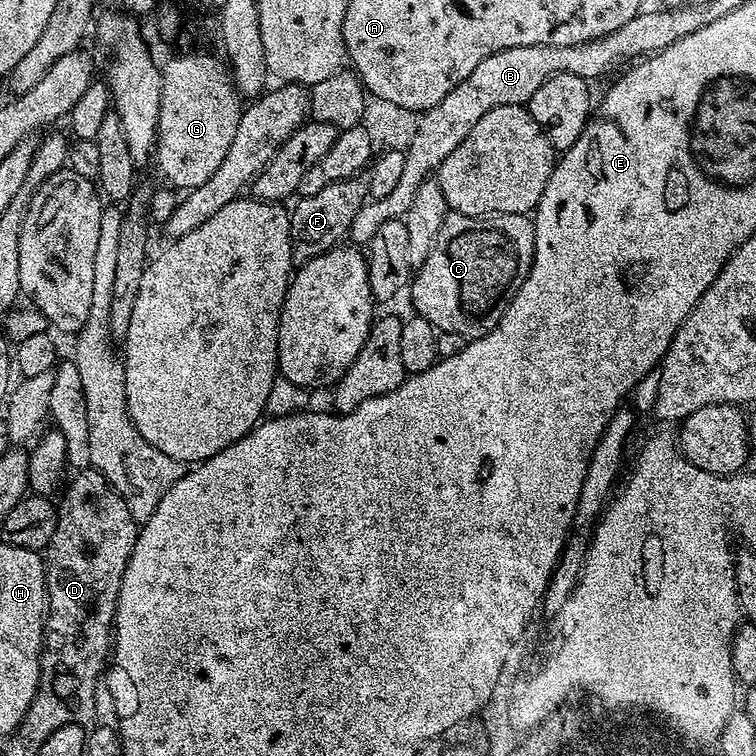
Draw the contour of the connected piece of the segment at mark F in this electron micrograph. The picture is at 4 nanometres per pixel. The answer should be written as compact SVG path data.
M364 174L351 176L337 184L326 186L318 194L300 196L291 205L288 217L292 235L293 261L297 265L305 264L308 260L318 258L331 248L337 247L343 241L340 239L343 236L345 239L349 235L354 222L354 214L358 214L358 210L368 199L368 177Z

